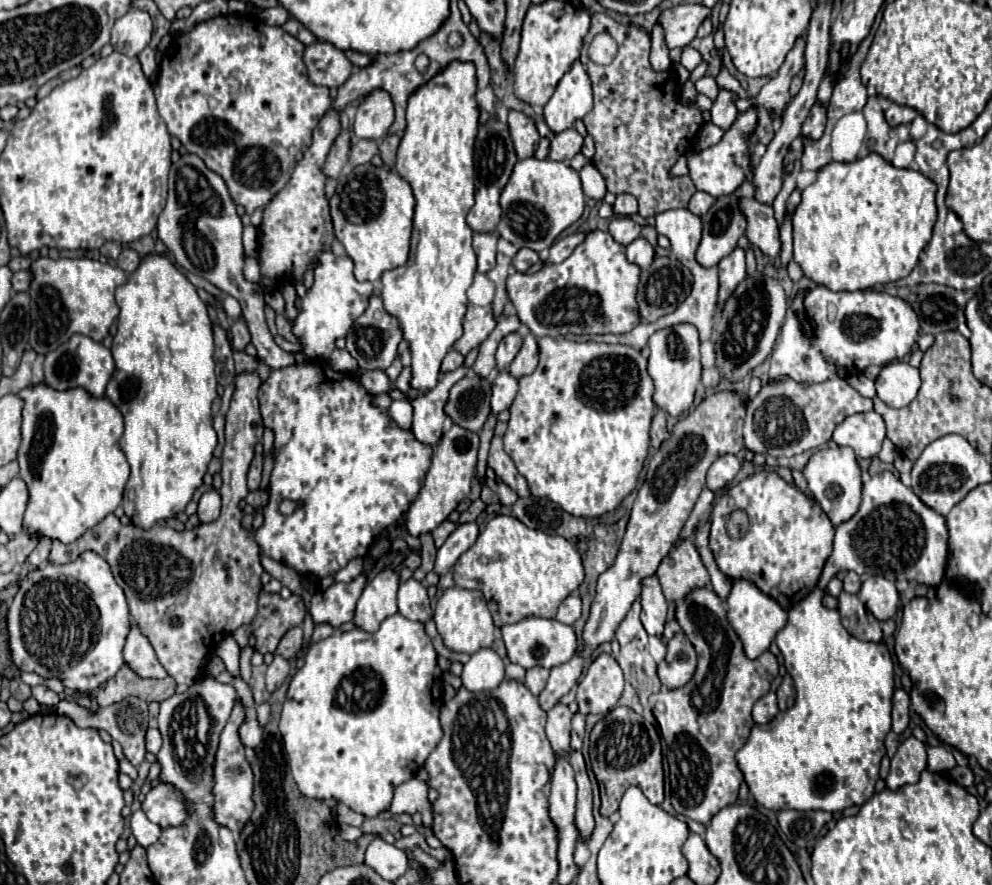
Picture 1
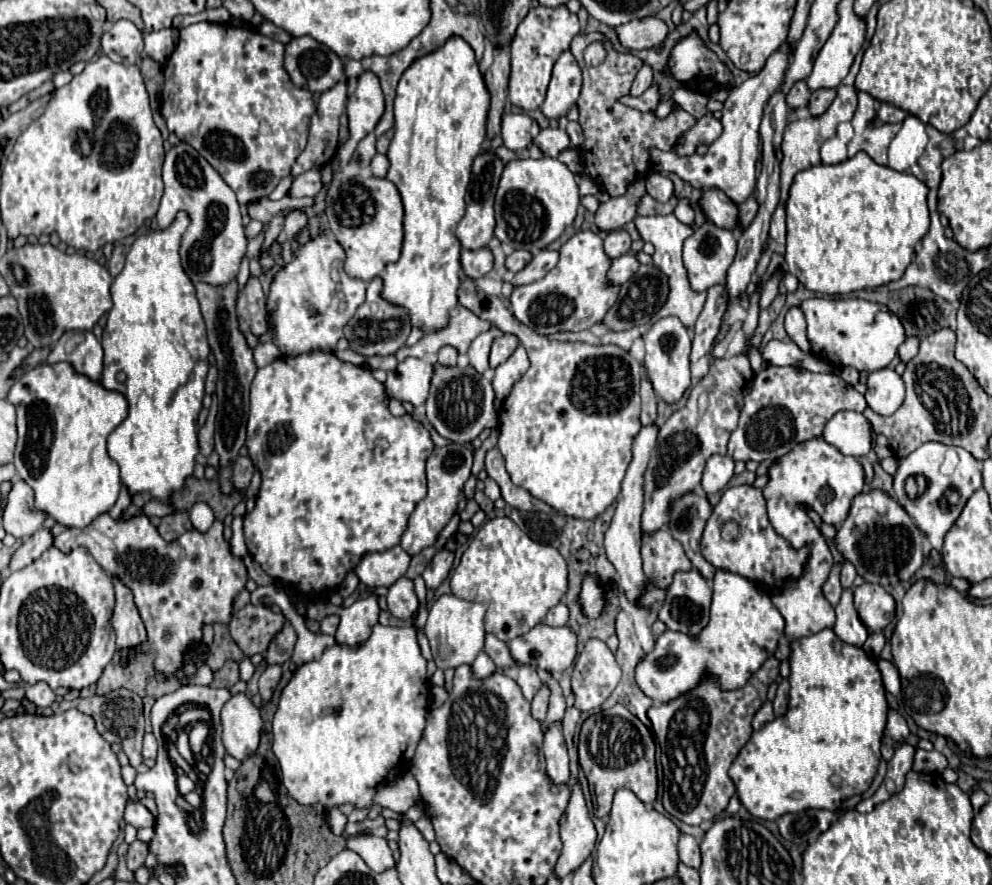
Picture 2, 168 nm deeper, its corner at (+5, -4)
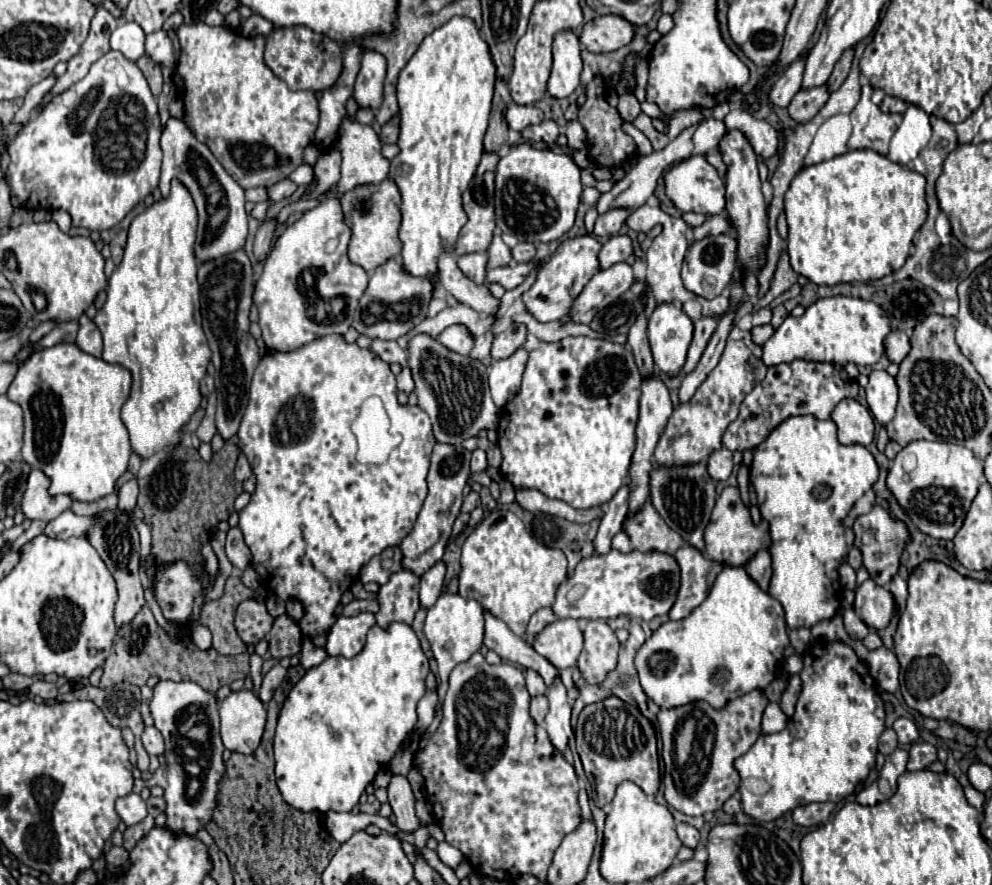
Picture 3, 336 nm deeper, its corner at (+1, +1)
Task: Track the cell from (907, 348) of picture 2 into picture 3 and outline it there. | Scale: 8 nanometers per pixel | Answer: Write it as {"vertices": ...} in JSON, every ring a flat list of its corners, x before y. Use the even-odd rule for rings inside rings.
{"vertices":[[891,331,885,337,885,355,891,363,901,363,903,357,907,357,911,345,909,345,909,337,903,331]]}

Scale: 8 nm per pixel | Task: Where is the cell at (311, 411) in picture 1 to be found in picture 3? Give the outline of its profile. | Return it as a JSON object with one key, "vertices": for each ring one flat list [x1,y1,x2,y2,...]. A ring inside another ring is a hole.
{"vertices":[[325,335,321,339,315,339,313,343,297,349,297,351,289,351,289,353,279,353,279,351,271,351,267,353,253,375,251,381,251,389,249,389,249,403,245,407,243,419,241,419,241,427,239,427,239,449,245,453,247,461,251,463,253,475,255,475,255,491,251,495,251,501,245,509,239,511,239,529,243,533,243,539,253,555,251,559,251,567,257,571,261,585,269,587,277,597,281,599,297,599,303,609,305,615,299,621,301,633,307,637,315,637,319,633,327,633,331,629,331,625,337,621,335,617,335,609,341,601,341,595,357,581,359,577,359,569,375,555,379,555,383,549,387,547,395,547,399,545,413,529,417,513,425,501,427,495,427,469,429,469,429,457,431,457,431,449,435,445,435,437,431,433,431,421,429,415,423,413,423,409,419,407,411,407,411,405,399,405,397,401,397,385,395,385,395,375,389,369,389,363,385,363,379,355,375,355,369,349,361,349,357,343,347,343,341,335],[377,395,383,401,383,407,387,411,387,417,391,421,391,433,399,433,403,439,401,443,395,447,395,461,387,461,387,465,361,465,355,461,355,453,357,453,357,439,351,431,351,423,359,413,361,403,371,397]]}

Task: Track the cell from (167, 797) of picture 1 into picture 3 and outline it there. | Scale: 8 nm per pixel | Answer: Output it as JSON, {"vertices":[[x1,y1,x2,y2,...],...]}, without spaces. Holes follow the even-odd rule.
{"vertices":[[129,793,127,797,121,797,117,801,115,811,117,811,117,815,121,817,121,821,125,825,135,825,135,823,145,819,147,805,145,805,145,801,137,793]]}

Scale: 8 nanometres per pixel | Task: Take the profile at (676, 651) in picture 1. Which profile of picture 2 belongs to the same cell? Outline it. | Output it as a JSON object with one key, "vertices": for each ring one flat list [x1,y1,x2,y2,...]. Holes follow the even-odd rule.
{"vertices":[[717,570,713,578,713,604,711,604,711,622,699,638,665,630,657,642,655,650,649,652,635,670,639,688,657,702,669,702,679,694,685,694,703,678,705,670,719,674,723,688,733,690,741,688,755,670,773,656,779,638,783,636,785,620,775,608,771,598,757,590,753,582,739,574]]}

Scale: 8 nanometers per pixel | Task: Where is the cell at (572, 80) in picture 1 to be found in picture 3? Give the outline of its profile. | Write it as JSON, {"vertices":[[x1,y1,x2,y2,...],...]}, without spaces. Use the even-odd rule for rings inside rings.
{"vertices":[[559,31,553,39,553,71,547,83,547,91,553,97,569,97,581,75,581,45,573,31]]}

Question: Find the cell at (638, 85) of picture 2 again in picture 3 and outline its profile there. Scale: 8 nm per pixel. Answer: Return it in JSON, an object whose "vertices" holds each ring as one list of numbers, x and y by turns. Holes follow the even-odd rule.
{"vertices":[[621,93,617,111,625,121,633,121,641,113,641,107,639,107,639,101,633,97,633,93]]}

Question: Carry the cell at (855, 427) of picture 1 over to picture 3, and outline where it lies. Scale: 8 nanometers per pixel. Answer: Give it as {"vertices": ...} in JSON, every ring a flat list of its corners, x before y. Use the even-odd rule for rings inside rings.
{"vertices":[[843,399,837,403,837,407,831,413,831,419,835,421,839,429,839,443,843,445,869,445,873,441,873,417,867,407,863,407,855,399]]}

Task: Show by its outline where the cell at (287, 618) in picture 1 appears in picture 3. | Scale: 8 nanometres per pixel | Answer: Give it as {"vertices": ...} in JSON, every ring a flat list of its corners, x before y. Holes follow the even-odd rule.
{"vertices":[[255,599,239,603,235,613,235,629,245,643,255,645,257,641,261,641,271,631,271,625,273,617,267,613,263,603]]}

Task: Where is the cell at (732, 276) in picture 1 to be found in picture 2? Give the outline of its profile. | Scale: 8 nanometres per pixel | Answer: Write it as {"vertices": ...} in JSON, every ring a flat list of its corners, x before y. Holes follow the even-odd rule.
{"vertices":[[715,284,707,290,705,308,699,314,697,324,695,324,691,362,697,362,697,358,711,352,711,348,719,336,727,304,729,304,729,294,725,290,725,284]]}

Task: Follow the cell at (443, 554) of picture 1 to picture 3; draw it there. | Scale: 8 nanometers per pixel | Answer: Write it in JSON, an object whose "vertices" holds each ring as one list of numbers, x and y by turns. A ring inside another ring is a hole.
{"vertices":[[439,561,425,575,421,575,421,589,419,589,421,607,429,609,439,599,443,583,445,583,445,565]]}

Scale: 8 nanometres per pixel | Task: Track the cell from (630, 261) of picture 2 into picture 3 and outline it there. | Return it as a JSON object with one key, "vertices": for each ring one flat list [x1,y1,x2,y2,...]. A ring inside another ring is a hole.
{"vertices":[[617,263,605,271,599,271,579,293,569,309,567,321,589,323,597,311,613,303,621,293,633,285,633,269,627,263]]}

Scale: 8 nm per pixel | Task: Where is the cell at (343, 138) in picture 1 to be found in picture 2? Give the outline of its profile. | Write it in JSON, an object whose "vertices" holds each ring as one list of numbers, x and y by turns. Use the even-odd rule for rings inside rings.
{"vertices":[[309,170,307,174,301,174,299,178,295,178,295,182,291,184,291,190,289,194,295,196,295,198,301,198,301,196,317,196,317,192,323,188,323,182,321,182,321,170]]}

